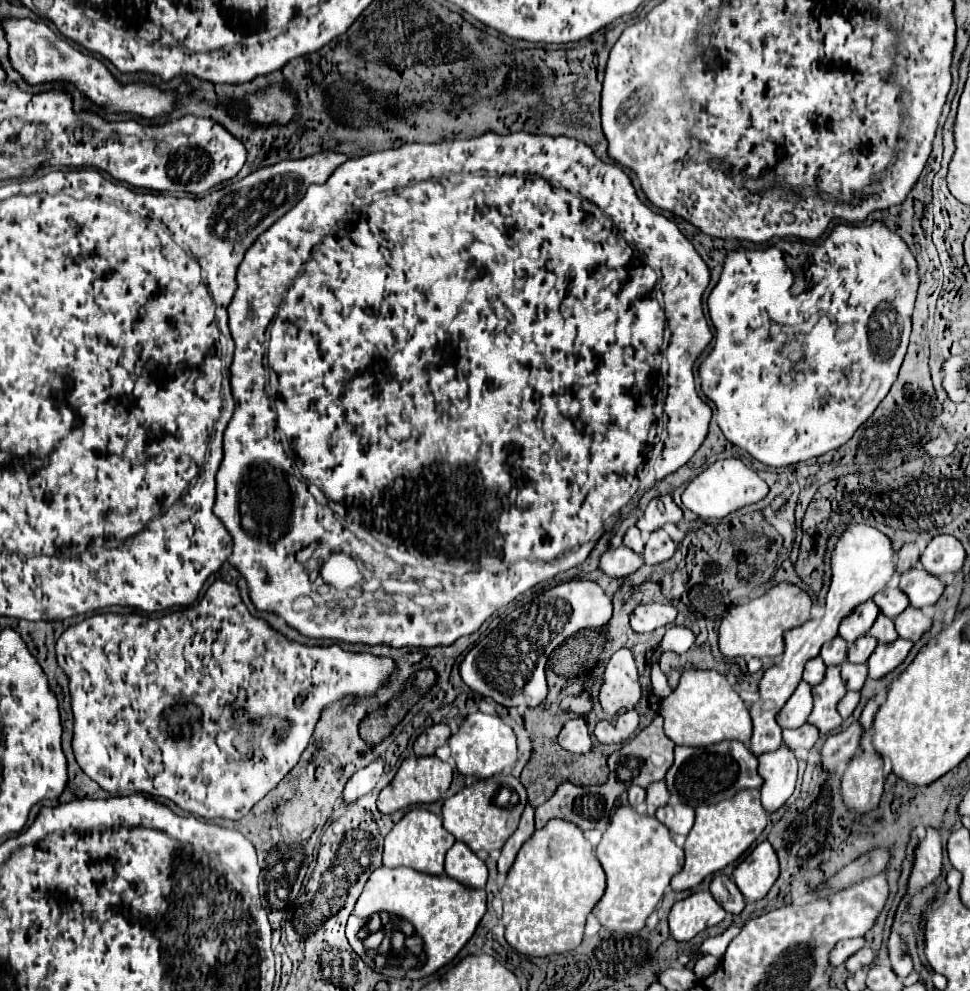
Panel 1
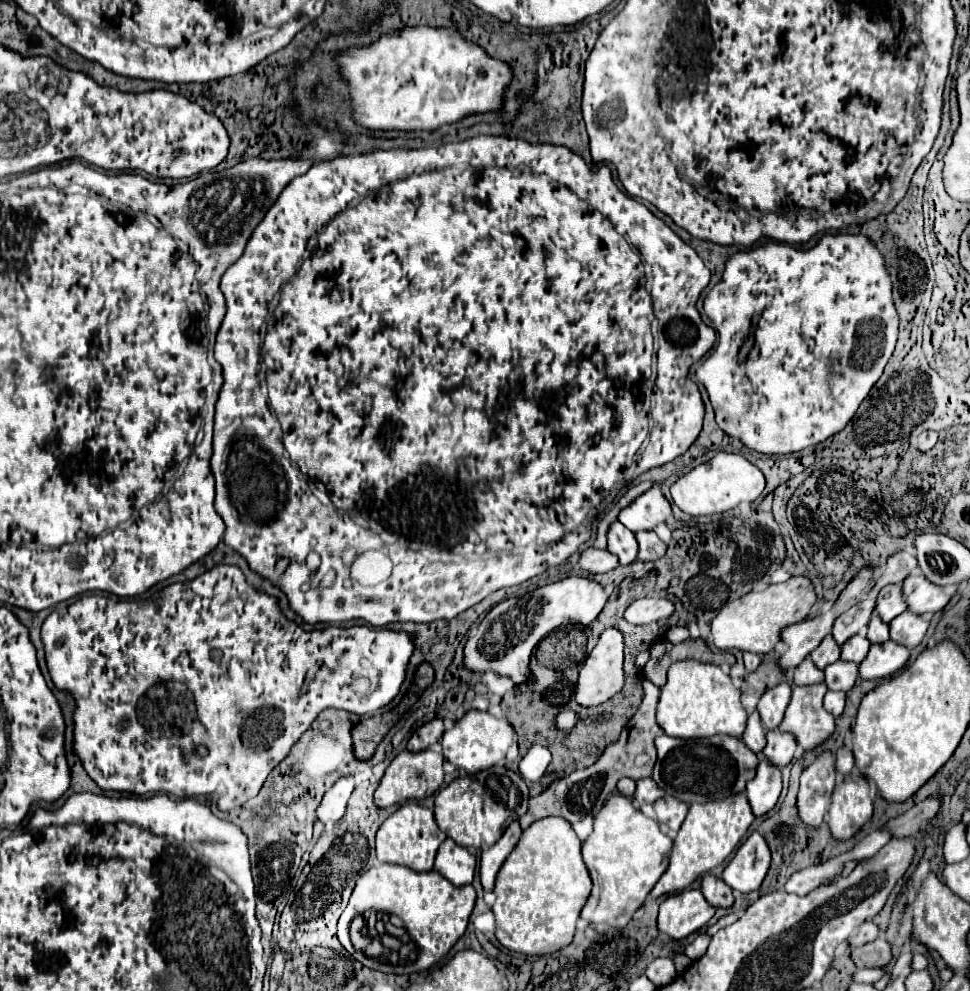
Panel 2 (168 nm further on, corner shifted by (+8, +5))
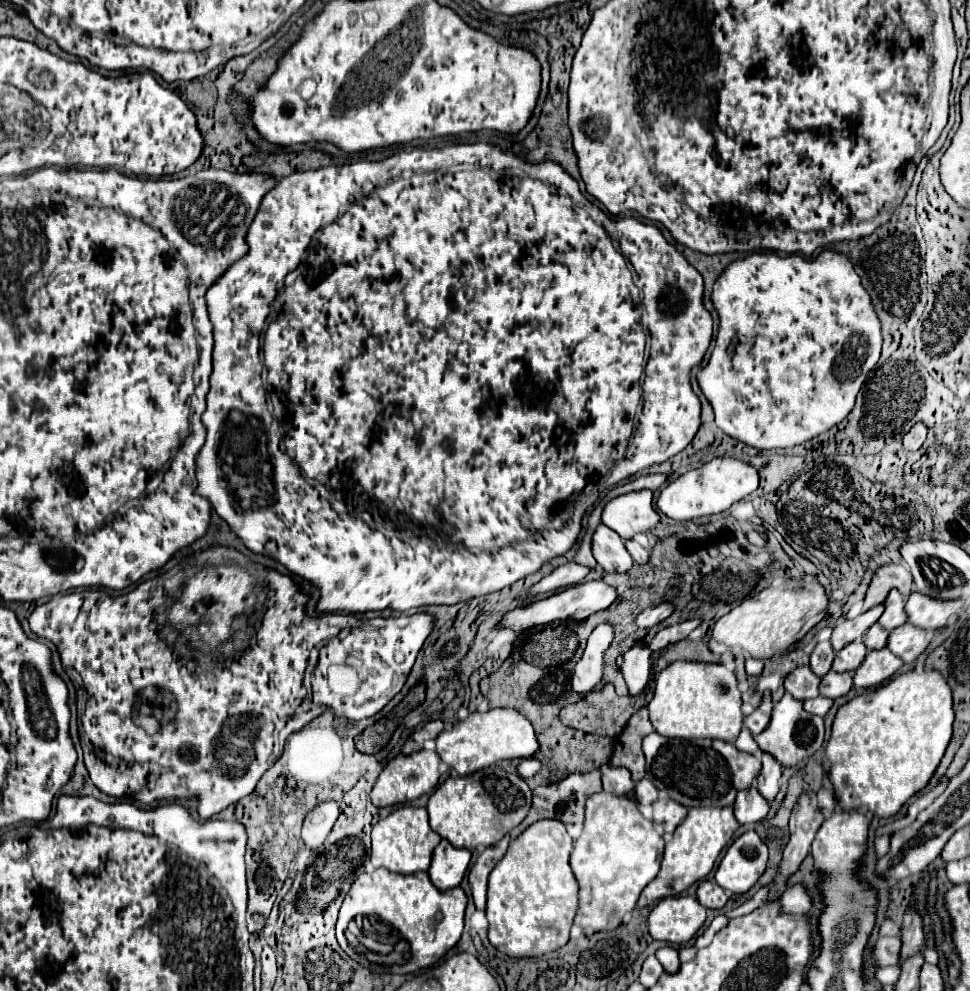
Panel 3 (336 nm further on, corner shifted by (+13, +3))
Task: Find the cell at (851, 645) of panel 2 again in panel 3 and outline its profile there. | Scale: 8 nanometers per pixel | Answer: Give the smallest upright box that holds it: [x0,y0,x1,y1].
[832,640,868,672]

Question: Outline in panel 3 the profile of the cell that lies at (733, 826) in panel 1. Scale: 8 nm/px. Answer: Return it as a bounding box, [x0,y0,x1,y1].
[638,808,738,908]

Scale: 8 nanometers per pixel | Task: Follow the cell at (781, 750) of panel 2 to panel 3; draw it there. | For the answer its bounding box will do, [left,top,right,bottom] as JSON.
[756,754,780,804]

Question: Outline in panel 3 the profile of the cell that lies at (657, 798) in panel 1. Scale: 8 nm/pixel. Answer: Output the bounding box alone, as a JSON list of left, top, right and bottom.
[636,780,658,804]

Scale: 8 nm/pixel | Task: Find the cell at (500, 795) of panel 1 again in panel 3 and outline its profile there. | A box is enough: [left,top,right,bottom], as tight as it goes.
[428,766,532,848]

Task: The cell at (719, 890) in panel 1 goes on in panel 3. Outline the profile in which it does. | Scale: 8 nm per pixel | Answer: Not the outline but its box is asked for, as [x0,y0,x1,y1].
[696,882,728,910]

